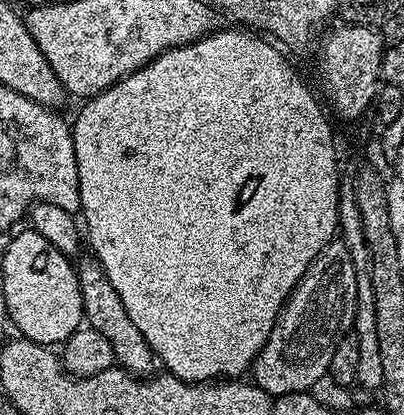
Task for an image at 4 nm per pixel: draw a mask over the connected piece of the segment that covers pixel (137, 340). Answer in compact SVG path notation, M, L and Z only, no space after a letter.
M93 255L86 256L80 256L75 265L86 324L90 328L101 331L101 335L109 339L109 344L113 347L115 365L118 368L127 373L134 373L137 377L146 378L154 370L151 368L156 368L157 358L152 353L149 343L145 343L145 335L141 335L141 331L137 331L137 326L133 324L133 319L129 319L129 311L125 311L125 303L121 303L121 295L117 295L113 283L109 283L101 263Z

